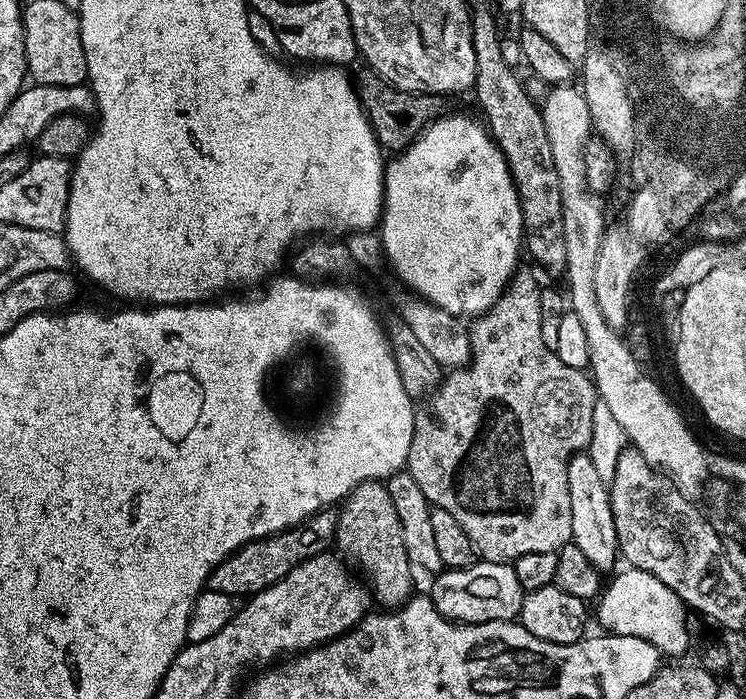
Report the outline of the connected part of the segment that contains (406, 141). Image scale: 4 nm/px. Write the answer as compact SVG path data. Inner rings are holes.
M369 68L356 76L357 96L375 131L376 140L387 151L401 152L417 139L426 125L439 119L447 111L445 95L434 92L410 92L396 88L387 80L382 80ZM390 149L390 150L389 150Z

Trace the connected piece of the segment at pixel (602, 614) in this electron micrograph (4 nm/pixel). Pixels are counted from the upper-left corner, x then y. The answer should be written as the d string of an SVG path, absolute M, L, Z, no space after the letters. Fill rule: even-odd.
M631 566L623 570L625 572L617 571L617 576L609 584L607 581L606 587L601 591L595 605L596 612L594 608L595 623L597 620L604 627L601 629L605 633L614 636L642 638L653 644L665 657L682 655L692 640L688 633L689 613L686 605L676 597L674 590L654 578L654 574Z

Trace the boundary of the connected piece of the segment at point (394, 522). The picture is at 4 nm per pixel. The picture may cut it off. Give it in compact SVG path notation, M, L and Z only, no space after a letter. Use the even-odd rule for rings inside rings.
M364 480L349 496L344 497L338 511L340 517L334 544L337 549L340 547L339 555L364 571L363 579L377 605L395 610L405 604L414 592L414 569L402 542L402 522L398 522L398 510L394 510L387 483Z

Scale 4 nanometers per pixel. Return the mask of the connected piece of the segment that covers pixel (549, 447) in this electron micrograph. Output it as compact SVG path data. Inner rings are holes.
M517 271L512 281L505 288L498 302L489 312L481 312L470 324L472 338L472 358L463 368L449 371L441 379L439 388L427 397L426 403L416 413L414 434L410 442L410 454L406 470L418 482L422 494L426 494L433 508L446 510L458 518L458 526L466 530L466 538L474 546L477 557L490 564L512 564L522 554L535 554L542 550L559 552L563 544L572 539L572 519L570 518L570 486L568 485L568 463L572 457L583 453L591 442L591 427L594 419L594 406L598 401L596 385L587 371L566 366L558 358L556 349L542 342L542 306L540 305L541 281L538 282L530 273Z

